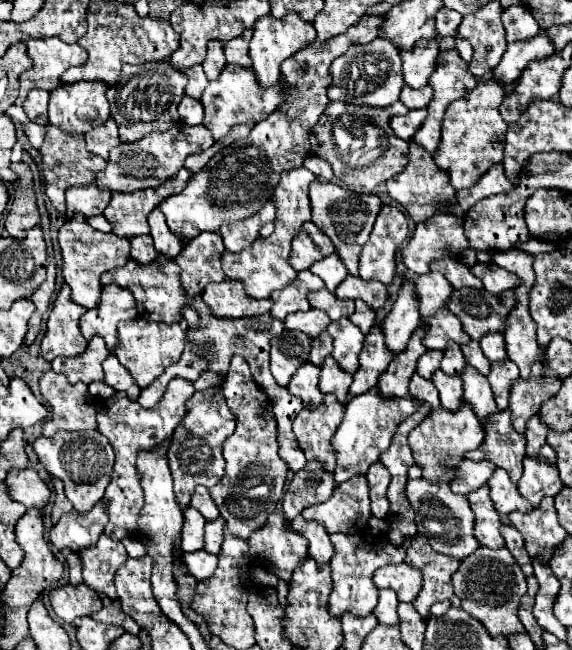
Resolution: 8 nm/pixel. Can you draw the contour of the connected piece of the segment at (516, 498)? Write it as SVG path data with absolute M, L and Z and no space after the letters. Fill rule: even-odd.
M496 469L492 473L492 477L488 479L488 487L490 487L490 499L494 503L494 509L498 511L502 521L506 521L508 513L512 513L512 511L528 513L532 509L532 505L528 505L528 501L524 501L524 497L520 497L516 485L510 481L510 477L504 469Z

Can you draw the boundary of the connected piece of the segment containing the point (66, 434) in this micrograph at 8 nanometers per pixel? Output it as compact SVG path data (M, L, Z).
M56 431L52 437L38 437L34 451L44 469L64 481L66 497L78 513L88 513L96 501L104 497L104 489L112 475L114 451L108 439L98 431Z

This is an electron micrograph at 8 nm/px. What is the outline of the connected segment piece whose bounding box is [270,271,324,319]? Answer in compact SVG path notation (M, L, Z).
M300 271L296 281L292 281L292 285L286 285L286 289L280 289L276 293L272 293L272 315L276 319L284 319L288 313L296 313L296 311L308 311L308 299L306 295L314 289L322 289L324 283L320 281L320 277L316 277L310 271Z

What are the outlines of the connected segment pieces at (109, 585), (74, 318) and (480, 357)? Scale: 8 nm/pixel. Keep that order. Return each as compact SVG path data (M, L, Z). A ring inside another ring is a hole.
M102 533L96 545L90 545L88 549L80 549L78 555L84 565L82 569L84 583L94 591L104 593L106 597L116 599L114 575L128 557L124 545L120 541L112 541Z
M64 285L48 317L48 331L42 339L42 355L52 361L54 357L76 357L84 353L86 339L80 335L78 319L86 309L70 299L70 289Z
M470 341L470 343L462 345L462 353L464 353L466 363L470 363L472 367L476 367L482 375L486 375L486 373L488 373L490 361L484 357L484 353L482 353L482 349L480 349L480 343L478 343L478 341Z

